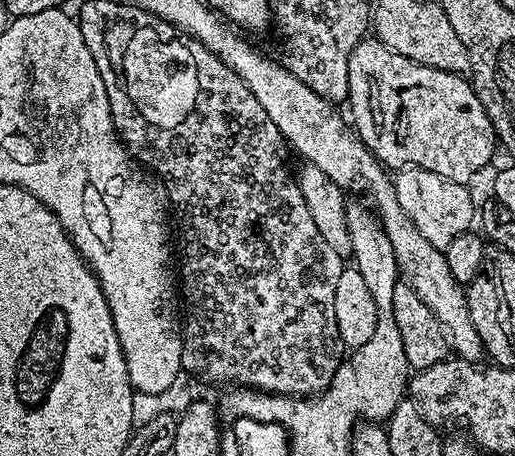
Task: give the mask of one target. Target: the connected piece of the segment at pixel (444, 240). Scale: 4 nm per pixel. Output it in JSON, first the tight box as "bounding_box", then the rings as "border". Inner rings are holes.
{"bounding_box":[393,166,477,251],"border":[[[415,166],[400,169],[393,181],[396,198],[404,212],[415,222],[416,229],[423,234],[423,238],[437,249],[444,251],[452,240],[461,233],[470,231],[474,225],[477,204],[475,200],[473,202],[468,185],[451,182],[450,179]]]}

